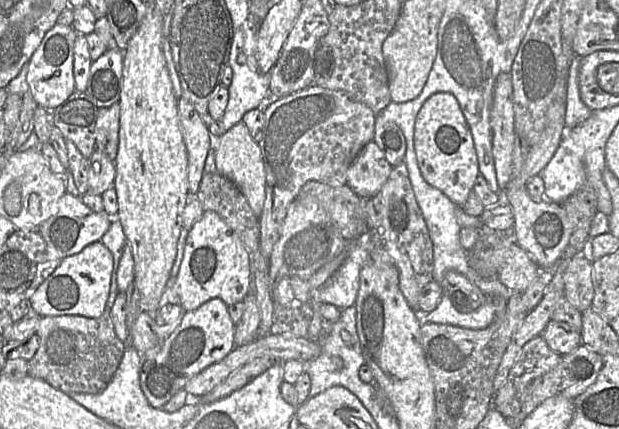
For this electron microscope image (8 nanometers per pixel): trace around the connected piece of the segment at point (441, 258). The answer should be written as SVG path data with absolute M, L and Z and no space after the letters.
M408 147L408 154L406 151L404 162L416 201L420 207L433 245L433 280L442 283L448 271L456 271L477 286L487 297L503 297L507 300L511 291L497 277L484 278L471 267L470 251L464 250L459 241L461 227L456 217L456 211L459 207L440 190L432 187L423 179L418 167L414 147Z

